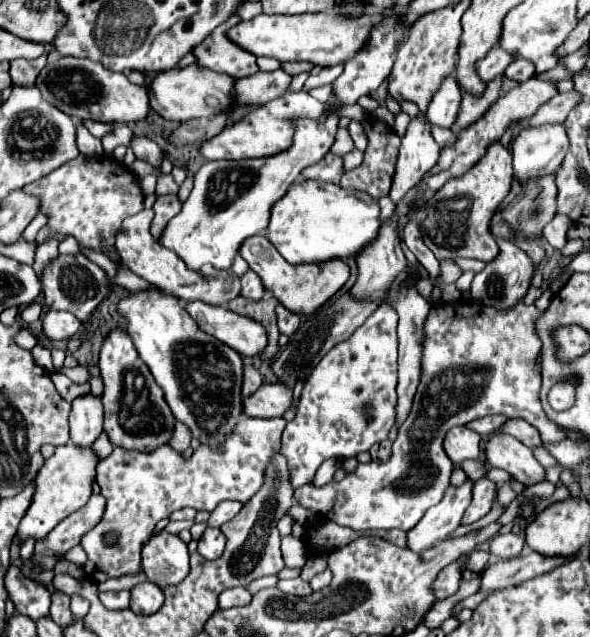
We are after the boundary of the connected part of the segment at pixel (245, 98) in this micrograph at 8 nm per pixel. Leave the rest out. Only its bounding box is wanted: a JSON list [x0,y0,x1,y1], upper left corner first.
[235,69,291,107]

